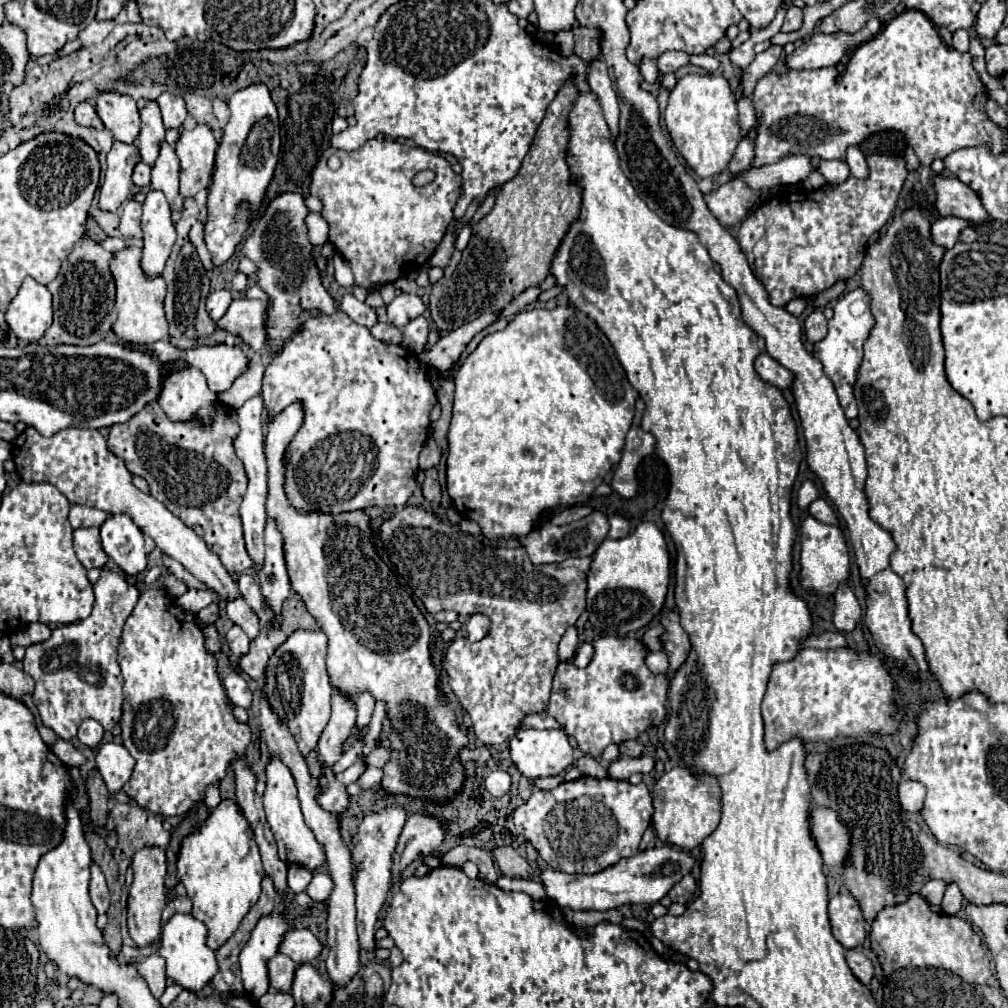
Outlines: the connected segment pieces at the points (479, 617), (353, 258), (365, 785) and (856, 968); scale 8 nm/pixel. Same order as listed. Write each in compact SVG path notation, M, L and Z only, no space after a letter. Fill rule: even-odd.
M476 613L470 617L470 621L466 623L466 631L468 631L468 639L470 641L480 641L482 637L486 637L490 629L490 619L482 613Z
M370 139L354 151L328 147L312 173L310 193L322 199L322 217L330 225L330 243L350 261L356 285L372 291L374 285L382 287L402 277L408 277L432 257L448 225L454 221L454 207L462 195L462 177L452 171L452 165L444 157L430 153L422 147L408 147L392 139ZM332 155L340 159L338 169L330 169L326 165L328 157ZM422 169L432 169L436 173L436 179L426 187L414 187L412 177Z
M366 765L364 773L358 777L356 785L358 785L362 791L366 791L366 789L372 789L372 787L376 787L376 785L380 783L380 779L382 779L382 771L380 771L380 769L376 769L376 767L370 767L370 765Z
M848 949L846 951L846 961L848 961L848 967L852 969L852 973L864 983L868 985L872 975L874 975L874 967L872 967L872 961L862 953L862 951L856 951L856 949Z

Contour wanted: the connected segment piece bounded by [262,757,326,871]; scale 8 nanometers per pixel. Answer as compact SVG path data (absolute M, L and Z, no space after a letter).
M272 757L268 767L266 767L266 791L262 795L262 803L264 803L268 825L270 825L274 839L280 847L278 849L280 857L288 865L300 865L300 867L306 867L308 871L316 871L326 861L324 849L320 849L320 843L316 841L312 829L308 829L308 825L304 823L296 785L294 785L294 777L292 777L290 769L286 765L282 765L282 761L276 757Z

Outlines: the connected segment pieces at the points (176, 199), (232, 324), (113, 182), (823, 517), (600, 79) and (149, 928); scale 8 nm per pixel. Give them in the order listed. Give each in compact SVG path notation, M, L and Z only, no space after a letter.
M164 143L160 149L160 157L156 159L156 165L152 169L152 187L162 189L166 193L166 199L172 209L182 211L182 197L178 193L178 171L180 161L174 149L168 143Z
M234 299L226 313L216 321L218 329L242 337L242 341L254 351L266 347L264 313L268 301L260 299Z
M114 143L108 157L106 157L106 177L100 185L100 209L102 211L116 211L132 189L132 169L140 161L136 145Z
M816 499L816 501L812 501L810 507L808 507L808 513L810 513L812 517L816 517L818 521L822 521L822 523L838 525L836 513L832 511L832 507L830 507L824 499Z
M600 59L592 61L592 65L588 69L588 85L590 85L590 91L598 97L598 103L602 107L604 119L606 119L608 129L610 129L610 139L616 141L620 109L618 109L616 93L612 89L612 81L608 77L608 67L604 65L604 61L600 61Z
M156 847L140 849L132 857L132 869L134 869L134 881L130 885L130 897L128 897L128 931L136 947L146 947L154 945L162 937L160 913L166 905L166 887L164 887L166 855Z

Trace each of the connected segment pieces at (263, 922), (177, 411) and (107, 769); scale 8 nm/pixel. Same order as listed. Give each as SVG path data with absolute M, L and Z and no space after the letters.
M272 913L268 917L262 917L258 925L252 931L250 941L240 953L240 971L242 971L242 983L250 997L260 999L268 991L268 969L266 961L268 957L278 953L280 937L292 929L286 915Z
M168 363L168 367L170 371L162 377L156 403L172 421L200 419L202 423L212 423L216 395L208 389L204 375L192 365L178 369L174 363Z
M102 743L96 751L96 765L104 777L110 793L118 793L122 785L130 779L134 769L134 757L118 743Z

